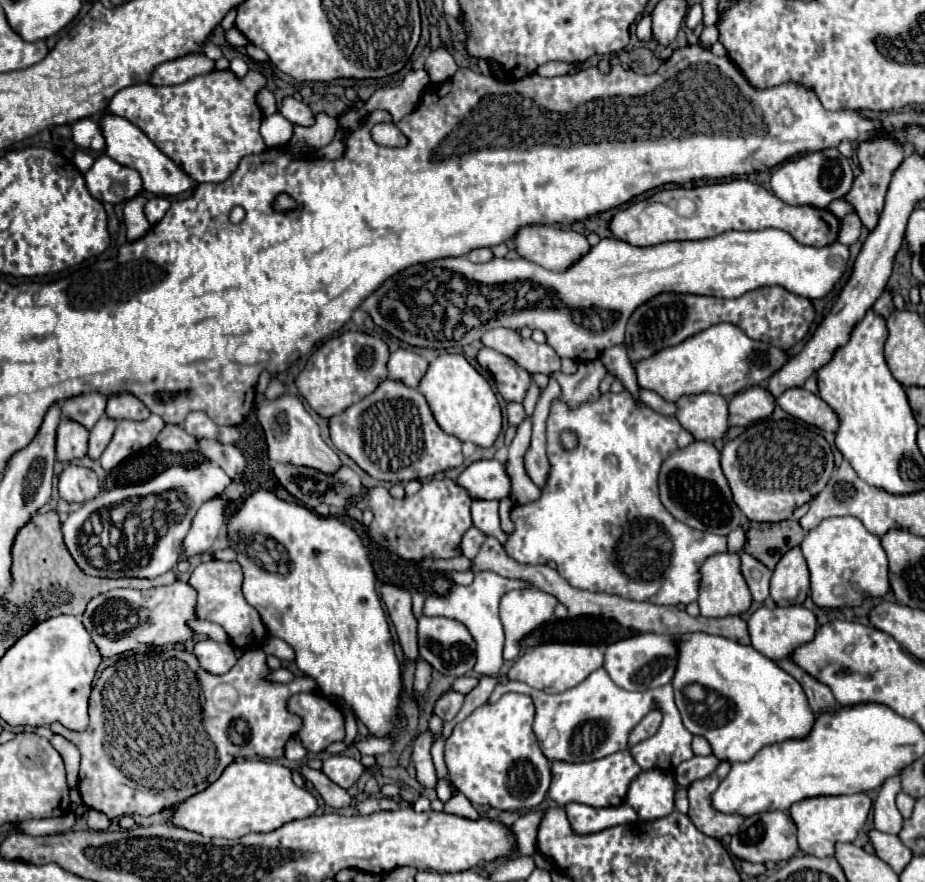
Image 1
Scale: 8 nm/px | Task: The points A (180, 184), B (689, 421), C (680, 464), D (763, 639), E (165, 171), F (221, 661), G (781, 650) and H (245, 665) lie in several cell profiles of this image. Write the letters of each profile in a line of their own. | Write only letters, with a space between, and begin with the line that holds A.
A E
B
C
D G
F
H

